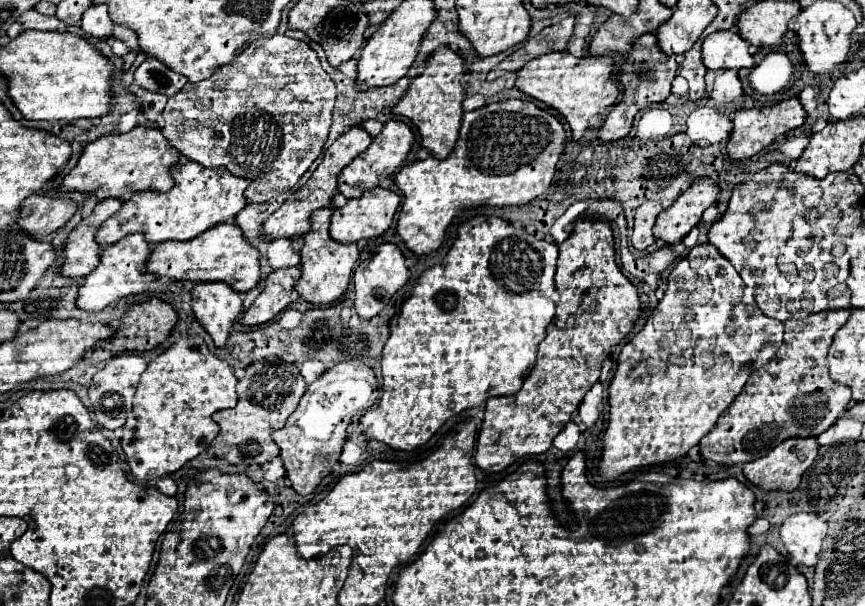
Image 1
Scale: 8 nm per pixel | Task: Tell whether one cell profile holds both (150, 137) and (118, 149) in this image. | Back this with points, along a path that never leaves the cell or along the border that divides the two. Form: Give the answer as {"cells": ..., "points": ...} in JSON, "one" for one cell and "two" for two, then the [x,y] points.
{"cells":"one","points":[[133,146]]}

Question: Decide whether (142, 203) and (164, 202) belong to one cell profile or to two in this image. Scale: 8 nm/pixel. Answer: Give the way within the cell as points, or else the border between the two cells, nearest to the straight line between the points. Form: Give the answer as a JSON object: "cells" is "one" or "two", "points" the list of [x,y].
{"cells":"one","points":[[153,203]]}

